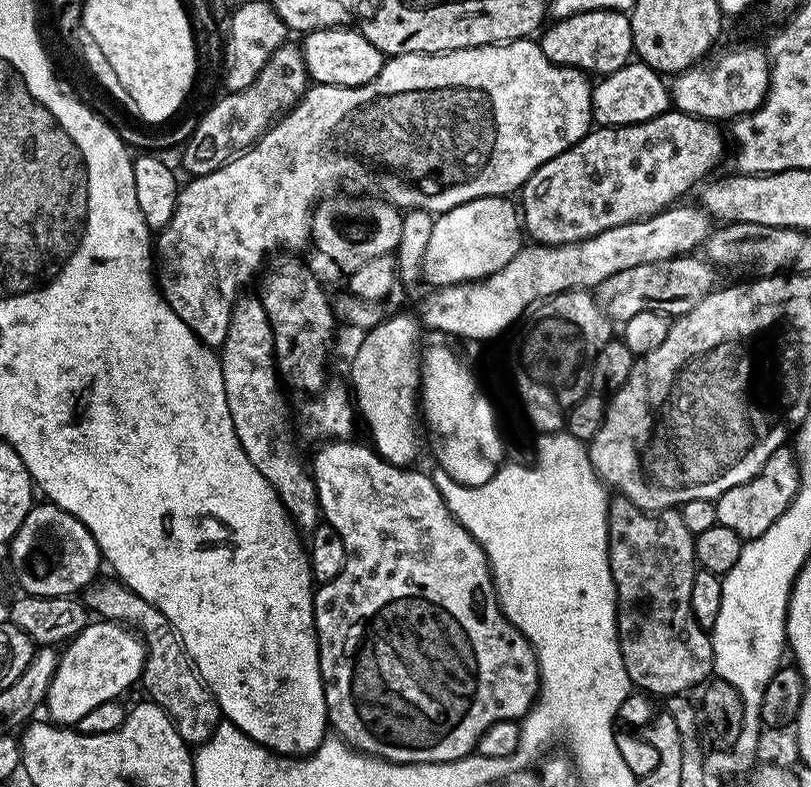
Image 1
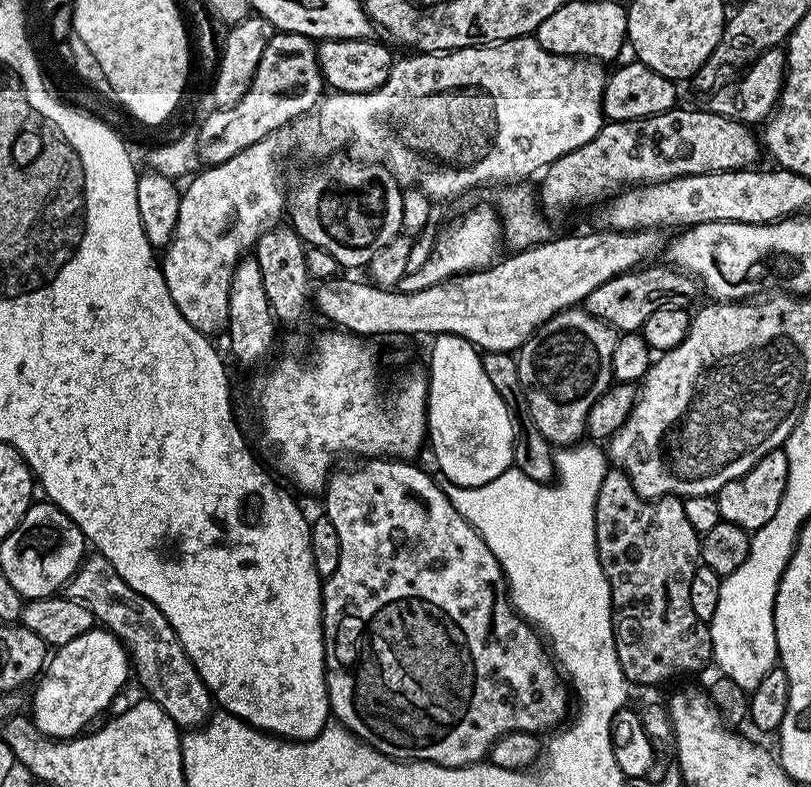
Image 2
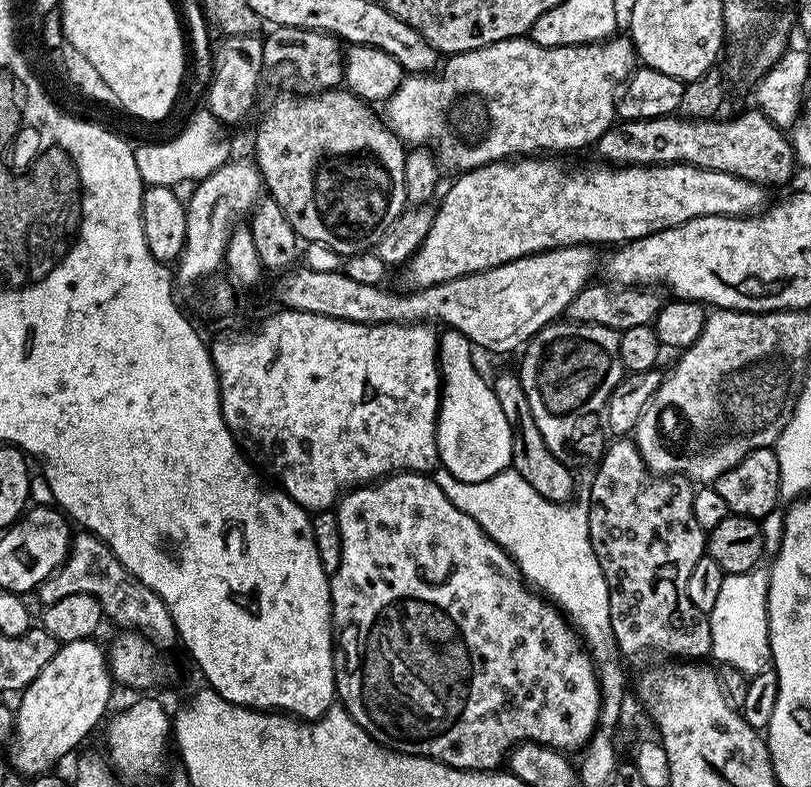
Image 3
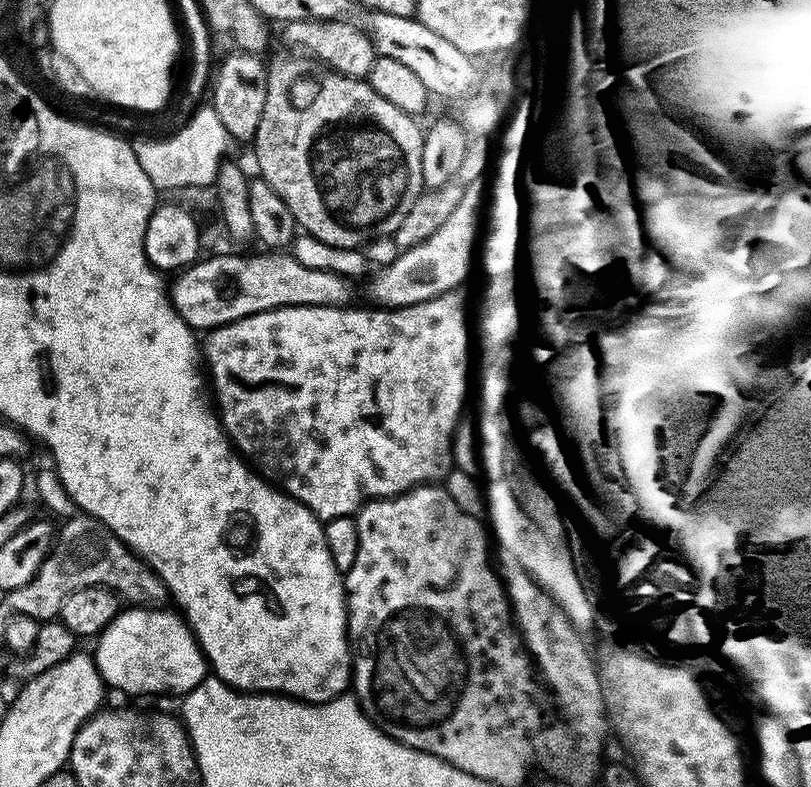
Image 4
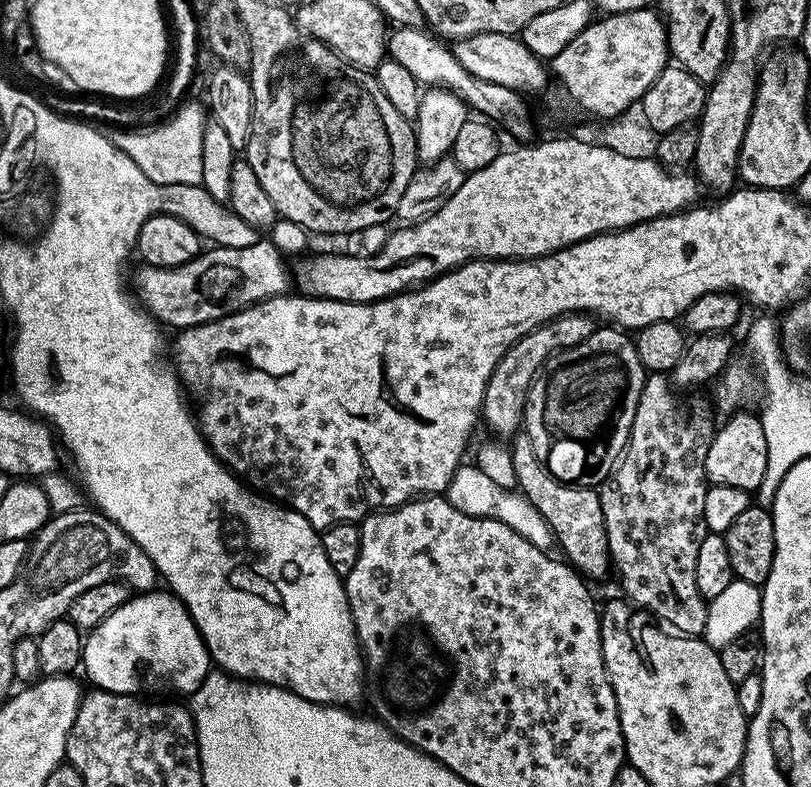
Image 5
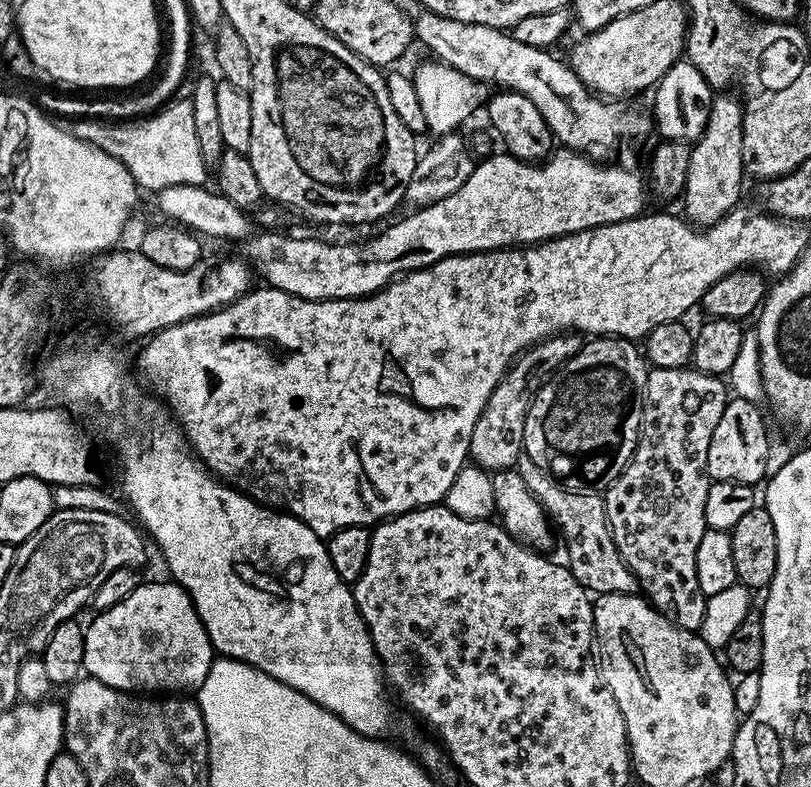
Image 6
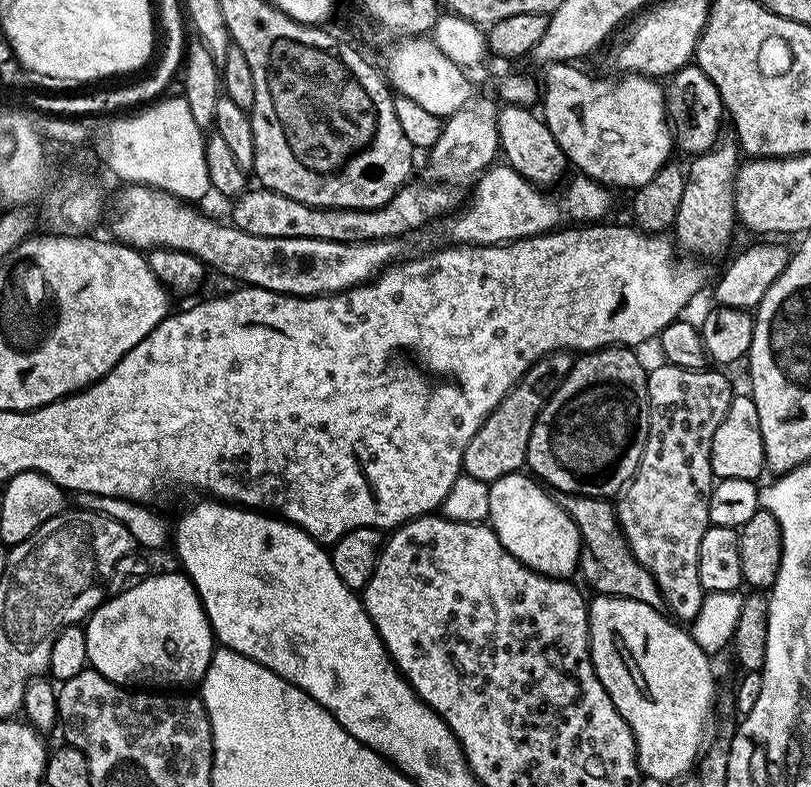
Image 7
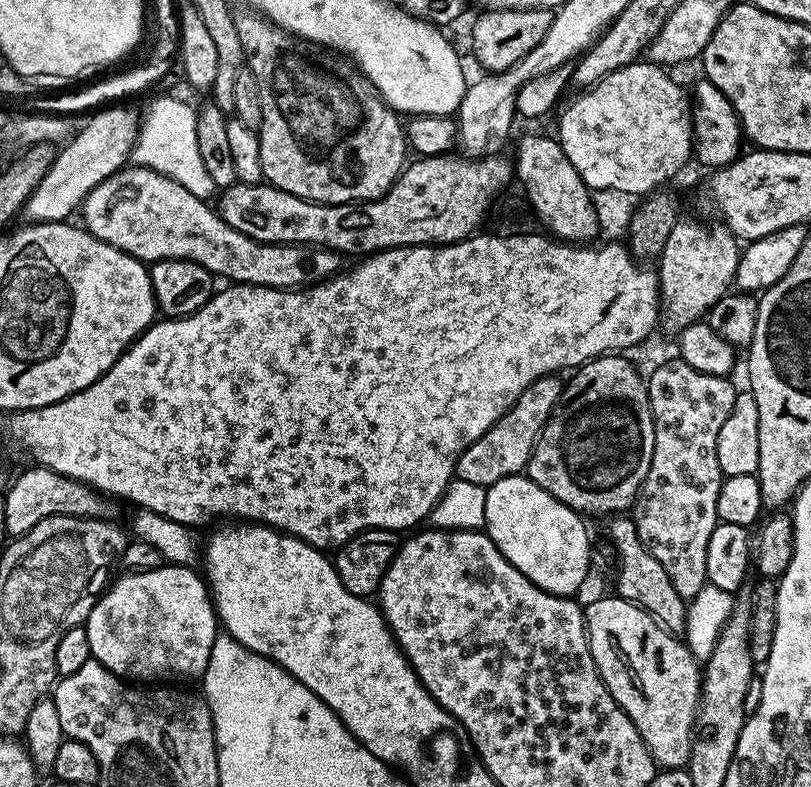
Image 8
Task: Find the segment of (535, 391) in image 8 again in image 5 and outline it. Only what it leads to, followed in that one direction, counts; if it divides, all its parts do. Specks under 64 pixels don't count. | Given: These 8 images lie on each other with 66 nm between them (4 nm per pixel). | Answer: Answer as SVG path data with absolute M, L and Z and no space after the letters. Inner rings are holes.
M567 312L564 316L554 318L518 338L506 354L494 366L494 374L490 374L490 382L486 382L486 394L484 395L484 406L482 409L482 420L488 423L488 428L493 432L493 437L505 436L511 438L521 431L524 422L524 407L528 405L528 391L536 381L545 364L566 348L576 348L598 327L595 315L587 312Z

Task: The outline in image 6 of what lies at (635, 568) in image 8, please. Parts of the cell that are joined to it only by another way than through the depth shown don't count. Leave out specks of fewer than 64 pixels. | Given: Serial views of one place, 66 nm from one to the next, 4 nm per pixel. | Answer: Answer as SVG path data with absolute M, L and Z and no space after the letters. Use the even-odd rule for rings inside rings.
M521 455L518 471L530 494L540 501L547 512L549 521L555 531L564 535L564 544L568 547L566 567L574 574L574 578L592 594L609 592L635 593L638 588L636 575L626 566L626 562L618 554L618 546L614 546L614 538L608 529L606 506L600 492L575 492L559 484L542 466L538 466L529 456Z

